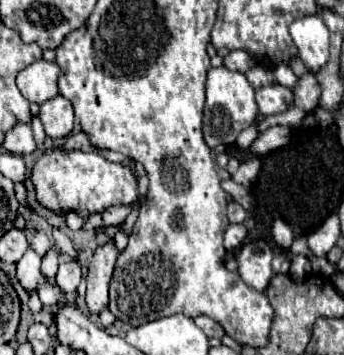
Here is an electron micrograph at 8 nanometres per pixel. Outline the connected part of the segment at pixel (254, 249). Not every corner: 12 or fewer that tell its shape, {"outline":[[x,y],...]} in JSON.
{"outline":[[251,241],[235,253],[237,273],[263,291],[273,277],[273,251]]}

